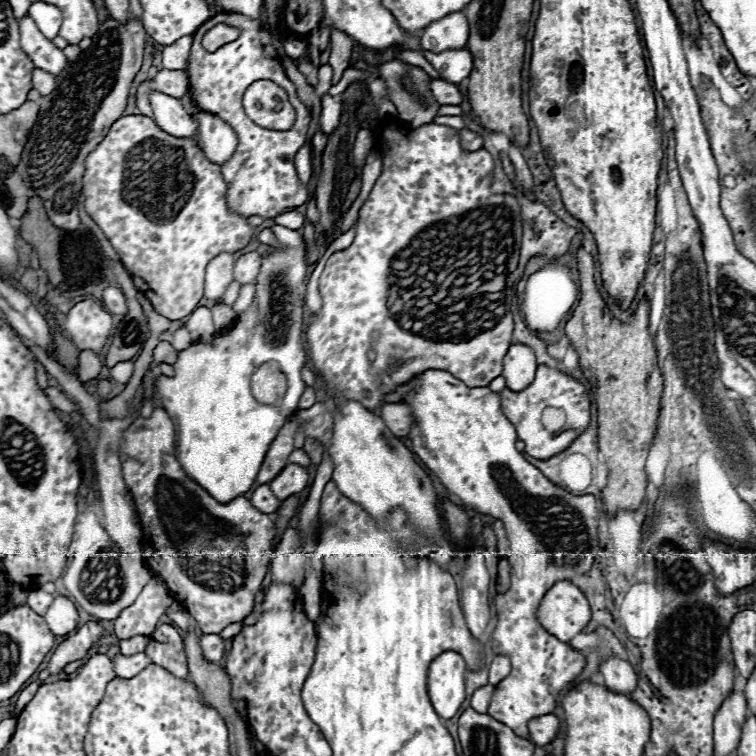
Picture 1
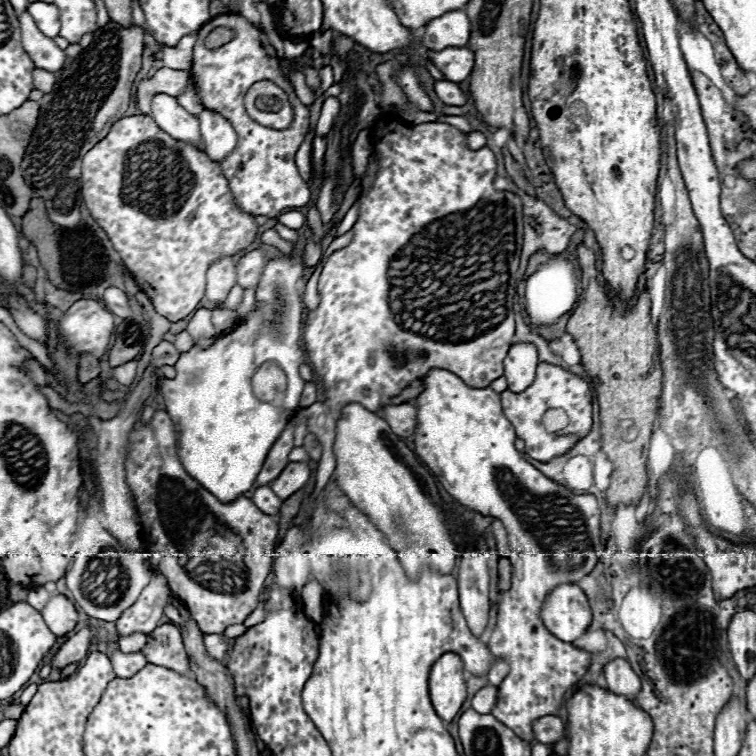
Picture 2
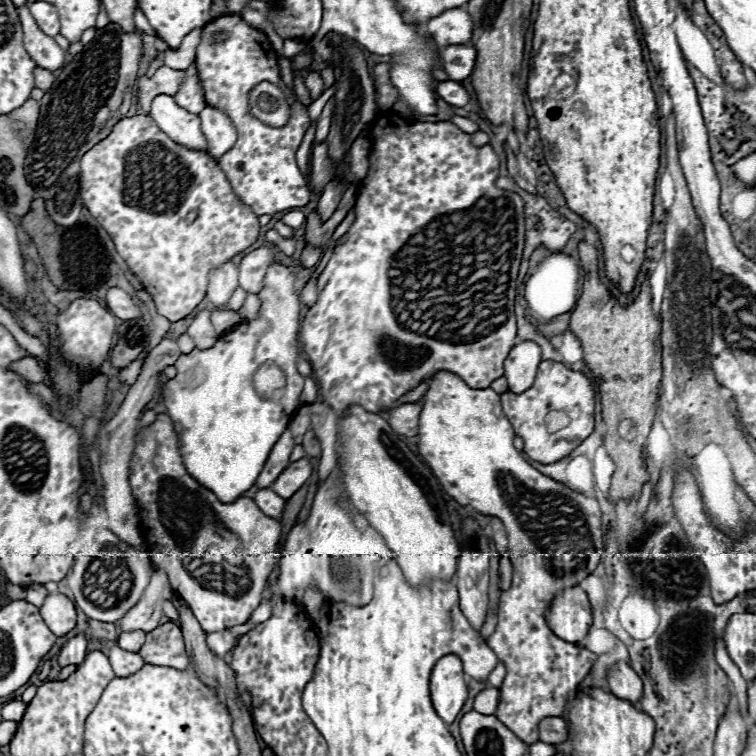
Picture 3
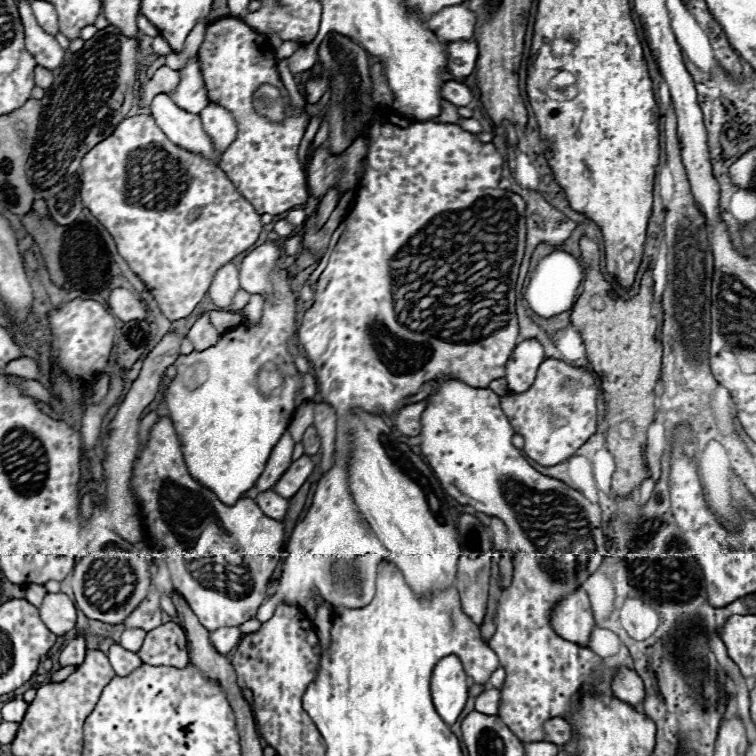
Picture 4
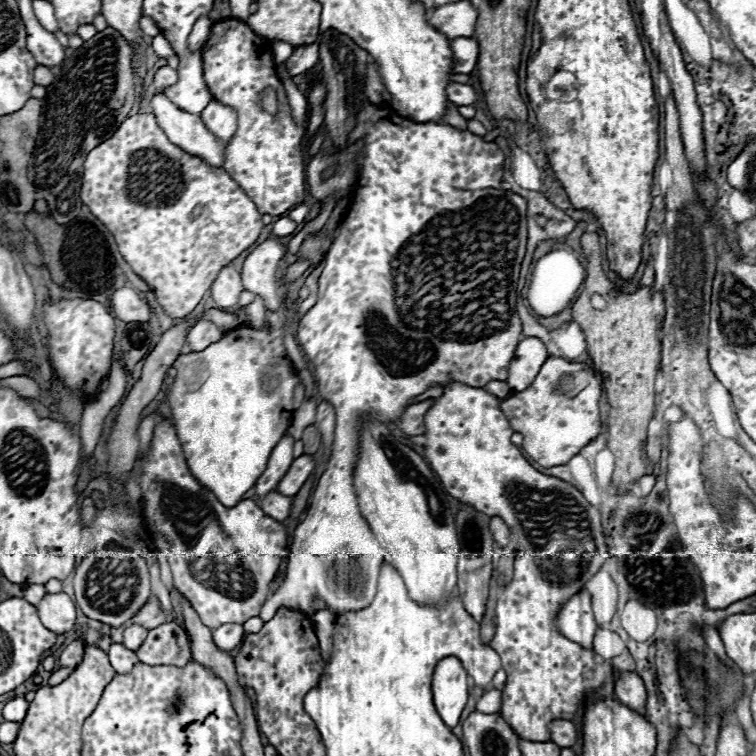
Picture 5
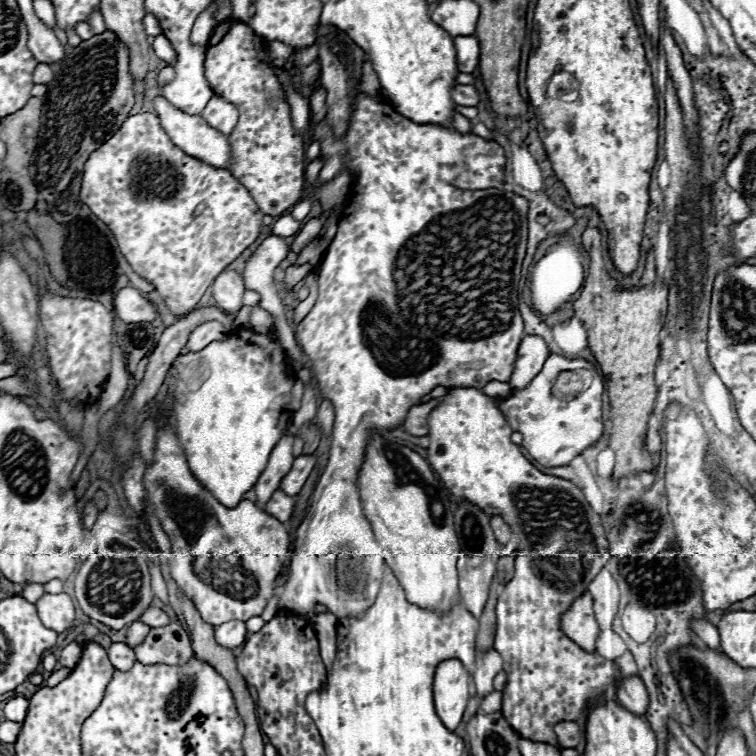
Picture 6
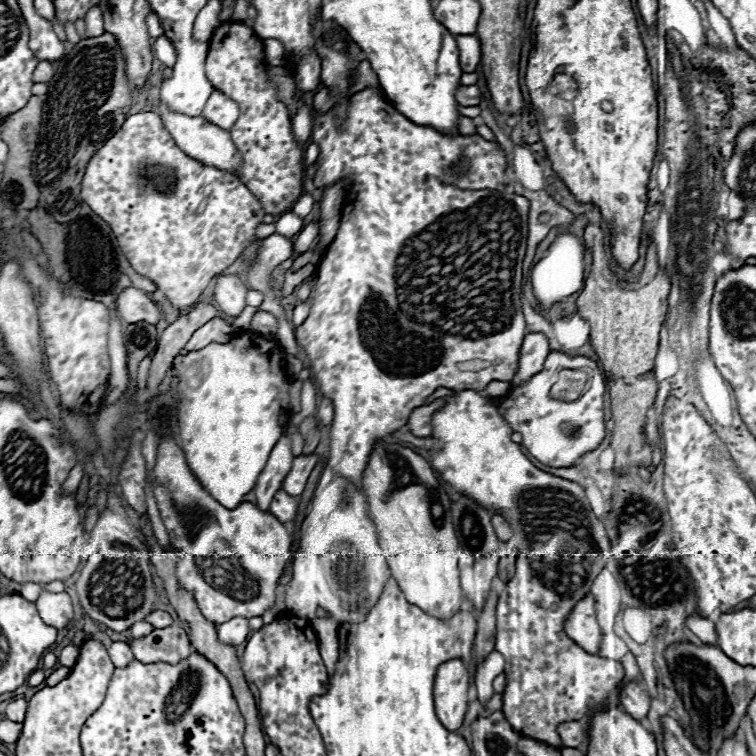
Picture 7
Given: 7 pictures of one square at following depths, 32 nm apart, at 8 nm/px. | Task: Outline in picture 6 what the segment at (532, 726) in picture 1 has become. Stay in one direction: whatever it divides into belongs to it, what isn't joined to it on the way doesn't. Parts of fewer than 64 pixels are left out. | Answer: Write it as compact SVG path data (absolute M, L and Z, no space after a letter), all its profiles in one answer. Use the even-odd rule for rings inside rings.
M556 722L552 728L560 748L574 748L584 740L584 730L578 722Z

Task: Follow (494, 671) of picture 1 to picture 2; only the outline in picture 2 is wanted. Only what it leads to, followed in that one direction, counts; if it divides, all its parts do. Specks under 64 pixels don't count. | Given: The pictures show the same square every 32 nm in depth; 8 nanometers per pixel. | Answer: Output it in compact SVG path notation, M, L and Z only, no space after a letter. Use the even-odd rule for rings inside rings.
M496 658L490 672L488 672L488 680L492 686L498 686L506 674L508 674L508 662L504 658Z

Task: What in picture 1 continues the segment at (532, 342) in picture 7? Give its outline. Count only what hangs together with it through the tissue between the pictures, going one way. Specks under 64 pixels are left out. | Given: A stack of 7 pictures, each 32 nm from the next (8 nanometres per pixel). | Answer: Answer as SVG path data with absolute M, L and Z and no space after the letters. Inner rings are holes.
M512 344L504 356L502 376L506 378L506 388L512 392L524 390L536 374L536 358L532 348L524 344Z

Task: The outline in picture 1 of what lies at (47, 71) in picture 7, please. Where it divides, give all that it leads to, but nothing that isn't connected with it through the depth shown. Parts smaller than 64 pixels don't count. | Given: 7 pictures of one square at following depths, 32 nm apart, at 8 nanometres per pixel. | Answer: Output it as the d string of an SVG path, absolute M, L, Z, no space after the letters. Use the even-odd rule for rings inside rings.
M34 70L34 80L32 80L32 86L34 90L38 90L42 96L48 96L52 90L54 90L54 76L44 72L44 70Z

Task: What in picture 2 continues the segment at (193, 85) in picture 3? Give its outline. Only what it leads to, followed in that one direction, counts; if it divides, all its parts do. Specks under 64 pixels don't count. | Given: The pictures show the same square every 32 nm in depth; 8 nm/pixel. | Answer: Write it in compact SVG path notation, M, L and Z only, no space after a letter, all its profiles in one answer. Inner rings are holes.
M188 80L188 86L186 86L184 94L178 96L178 102L180 102L190 114L200 114L200 112L204 110L202 104L200 104L200 100L198 100L198 94L196 94L196 88L194 88L194 82L192 82L192 80Z

